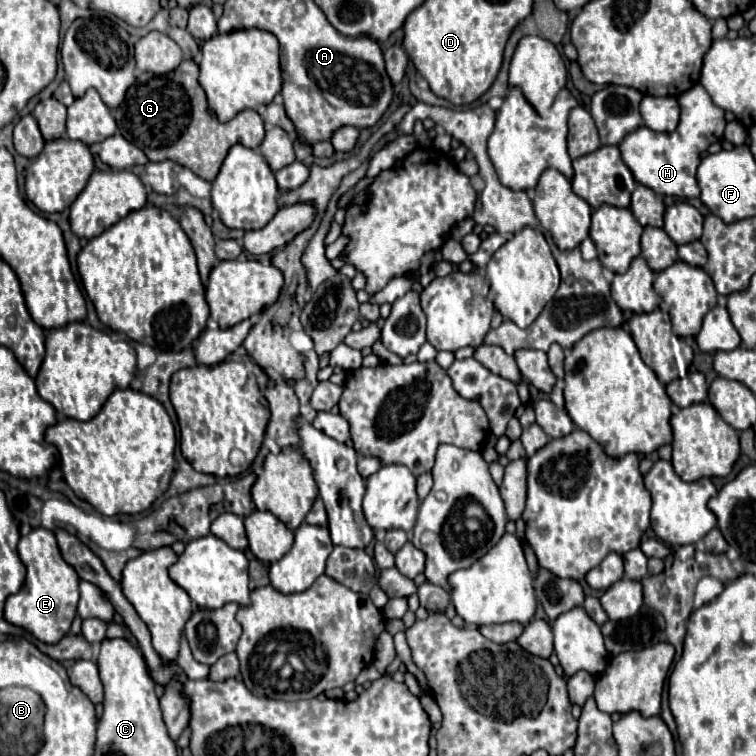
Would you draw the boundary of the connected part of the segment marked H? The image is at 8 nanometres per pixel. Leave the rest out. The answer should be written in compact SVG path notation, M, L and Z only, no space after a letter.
M701 84L689 88L677 100L681 106L681 118L679 118L679 126L673 132L655 132L647 126L639 126L637 130L629 132L623 138L619 150L633 178L639 184L649 186L655 194L697 198L699 184L695 172L701 162L699 154L705 152L713 142L719 142L723 138L725 118L723 118L723 110L713 104L709 92Z

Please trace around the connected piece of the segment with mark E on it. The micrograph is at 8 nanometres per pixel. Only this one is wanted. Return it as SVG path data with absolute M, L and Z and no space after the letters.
M41 526L19 538L17 552L27 568L27 576L23 588L7 598L5 620L29 630L41 642L55 644L69 632L75 618L79 602L79 576L75 568L63 560L55 534Z

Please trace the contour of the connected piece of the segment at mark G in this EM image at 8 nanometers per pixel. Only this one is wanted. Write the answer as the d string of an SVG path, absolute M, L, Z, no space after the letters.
M183 60L173 72L155 76L139 74L127 90L125 102L113 110L119 132L125 140L139 146L151 162L173 160L205 180L215 180L231 146L243 144L257 148L265 138L263 120L255 110L243 110L229 122L219 122L209 110L205 90L197 82L199 66L193 60Z

